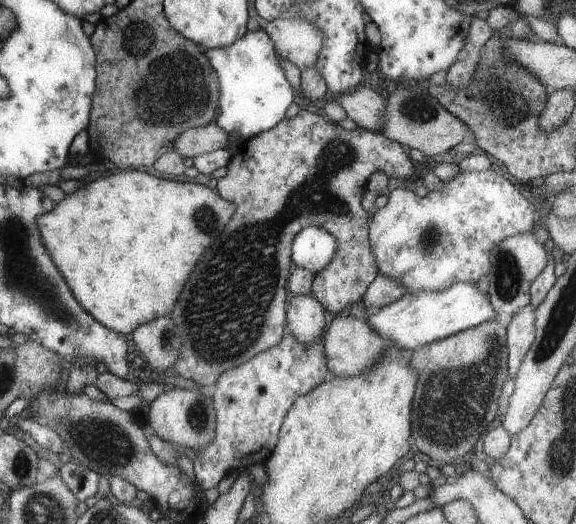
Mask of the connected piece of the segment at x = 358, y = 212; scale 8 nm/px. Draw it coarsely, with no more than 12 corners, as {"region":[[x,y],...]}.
{"region":[[300,109],[232,153],[233,219],[170,313],[202,386],[279,345],[292,241],[338,241],[329,317],[378,276],[361,206],[407,149]]}

